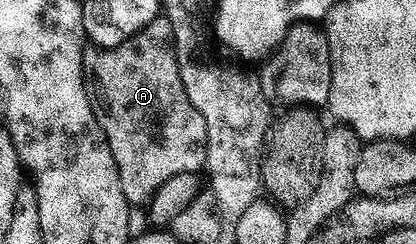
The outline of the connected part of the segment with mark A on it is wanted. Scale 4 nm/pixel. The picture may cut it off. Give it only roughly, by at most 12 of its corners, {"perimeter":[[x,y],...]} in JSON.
{"perimeter":[[165,17],[84,48],[129,205],[199,172],[206,122]]}

